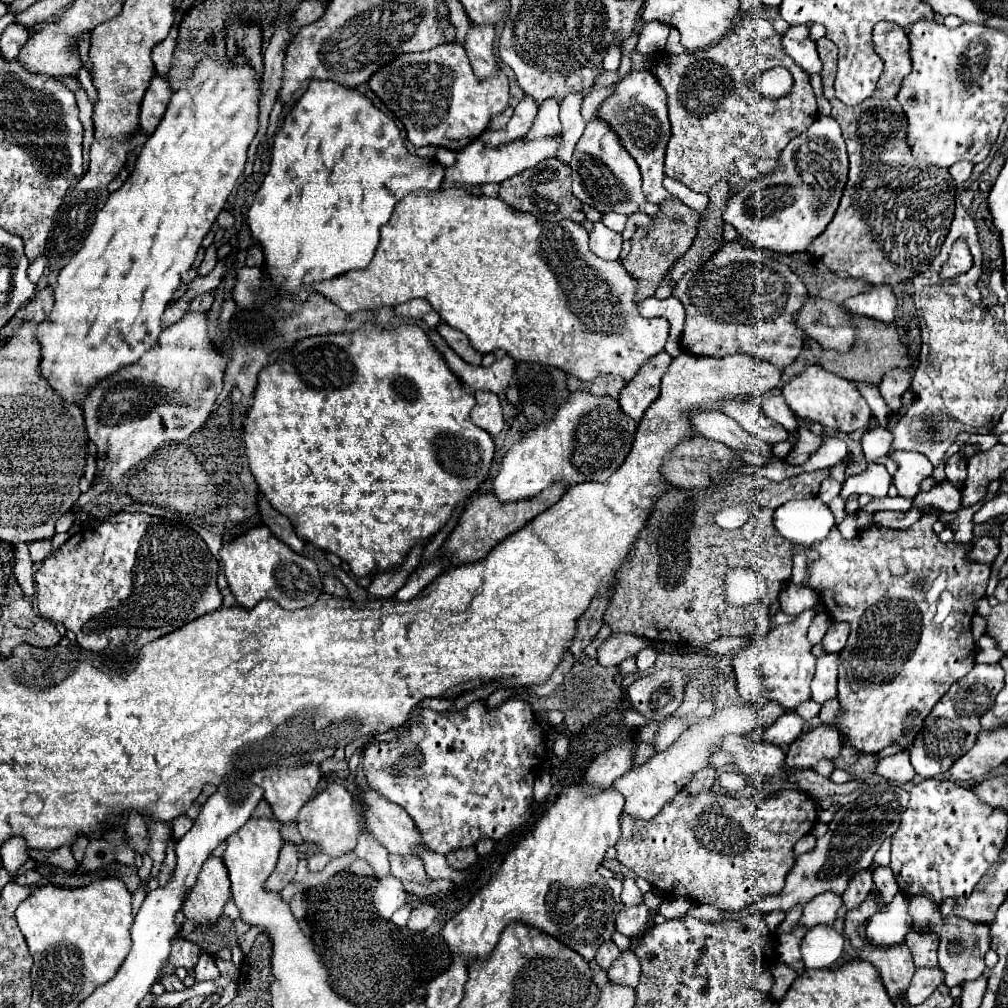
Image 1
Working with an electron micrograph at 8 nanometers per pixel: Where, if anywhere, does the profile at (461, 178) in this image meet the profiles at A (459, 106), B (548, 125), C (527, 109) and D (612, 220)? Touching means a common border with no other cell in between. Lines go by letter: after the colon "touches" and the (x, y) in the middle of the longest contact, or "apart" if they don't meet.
A: touches (467, 144)
B: touches (541, 138)
C: touches (500, 145)
D: apart

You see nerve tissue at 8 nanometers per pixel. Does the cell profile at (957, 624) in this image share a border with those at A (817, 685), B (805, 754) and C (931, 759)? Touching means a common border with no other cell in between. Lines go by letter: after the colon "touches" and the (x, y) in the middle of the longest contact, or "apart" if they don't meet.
A: touches (837, 675)
B: touches (837, 731)
C: touches (936, 703)

